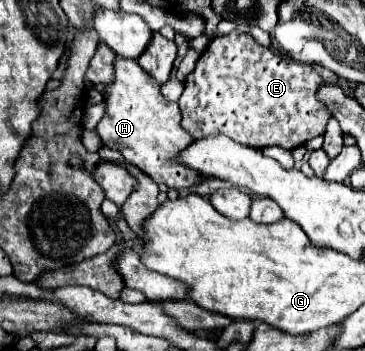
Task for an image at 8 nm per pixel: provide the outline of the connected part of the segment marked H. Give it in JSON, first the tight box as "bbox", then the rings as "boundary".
{"bbox":[96,56,200,190],"boundary":[[[116,56],[114,82],[104,86],[106,112],[96,126],[96,132],[106,146],[118,150],[130,164],[136,164],[156,184],[166,184],[174,190],[190,188],[200,182],[200,174],[188,166],[172,162],[172,158],[194,138],[188,136],[188,132],[184,132],[180,126],[178,104],[168,102],[160,88],[160,82],[156,82],[144,68],[140,68],[136,60]]]}

